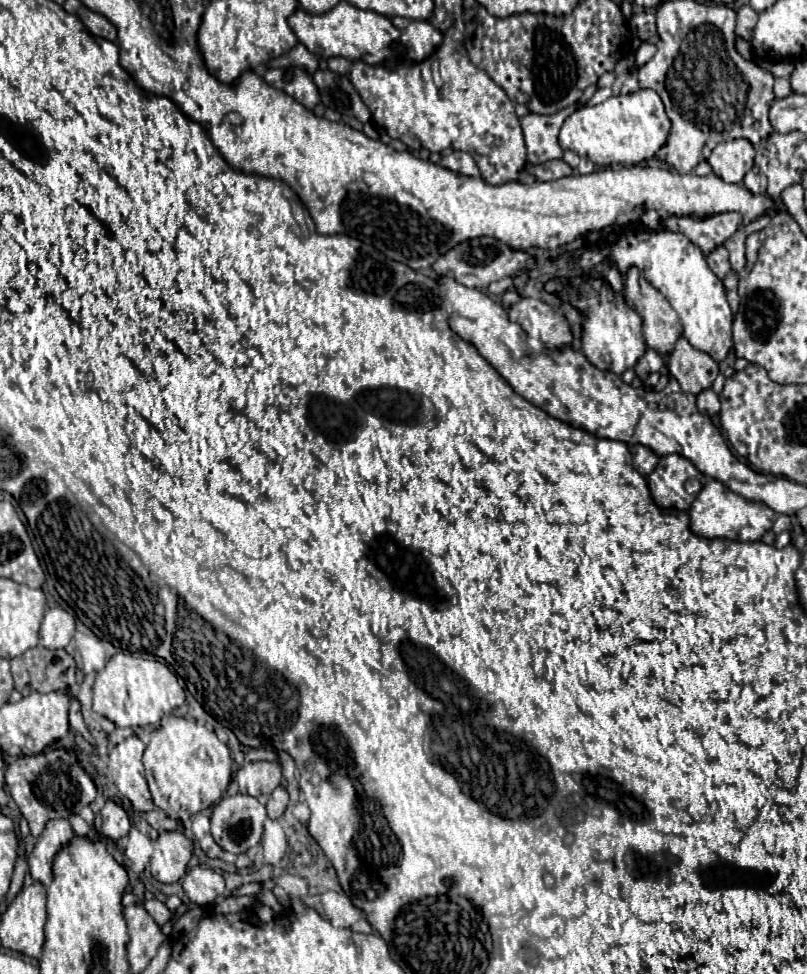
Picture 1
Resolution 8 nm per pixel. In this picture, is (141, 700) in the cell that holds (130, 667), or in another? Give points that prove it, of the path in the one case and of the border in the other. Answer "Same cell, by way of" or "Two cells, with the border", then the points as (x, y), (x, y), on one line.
Same cell, by way of (139, 697)

